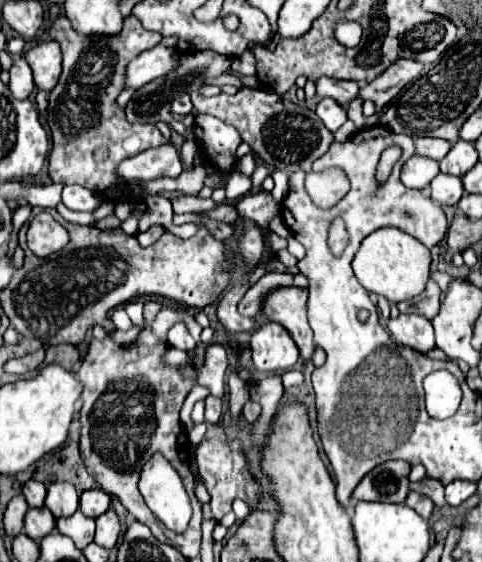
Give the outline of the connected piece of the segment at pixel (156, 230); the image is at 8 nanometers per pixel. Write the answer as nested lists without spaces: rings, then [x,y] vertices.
[[[151,226],[147,232],[137,234],[137,240],[139,240],[141,246],[151,246],[151,244],[155,244],[155,242],[159,240],[159,236],[161,236],[163,232],[165,232],[163,226]]]

